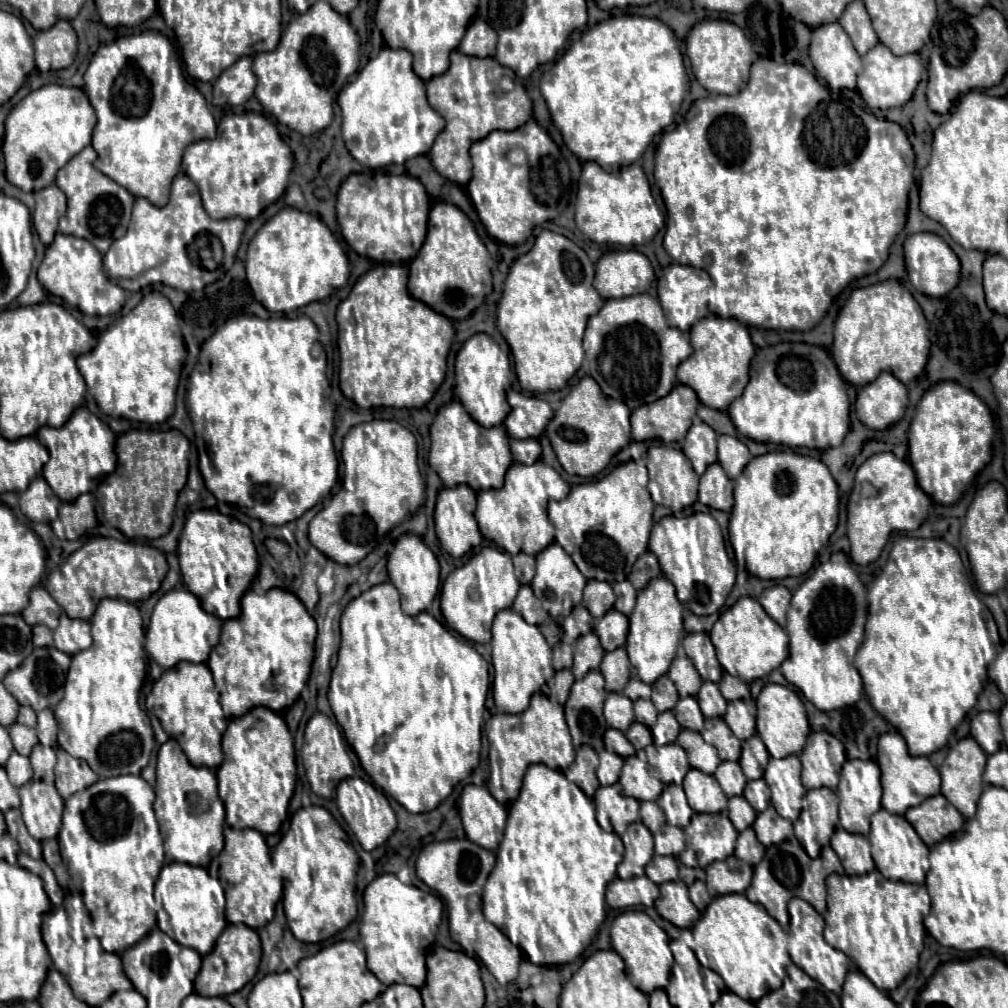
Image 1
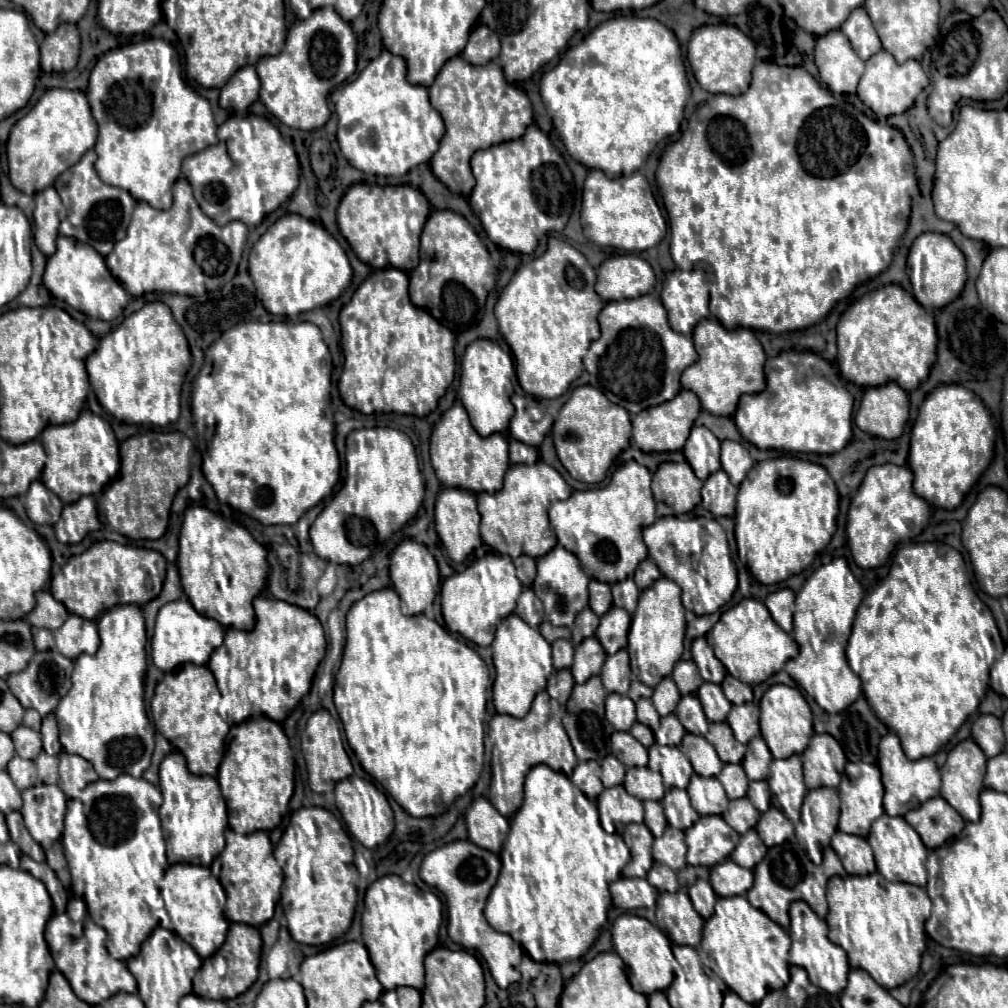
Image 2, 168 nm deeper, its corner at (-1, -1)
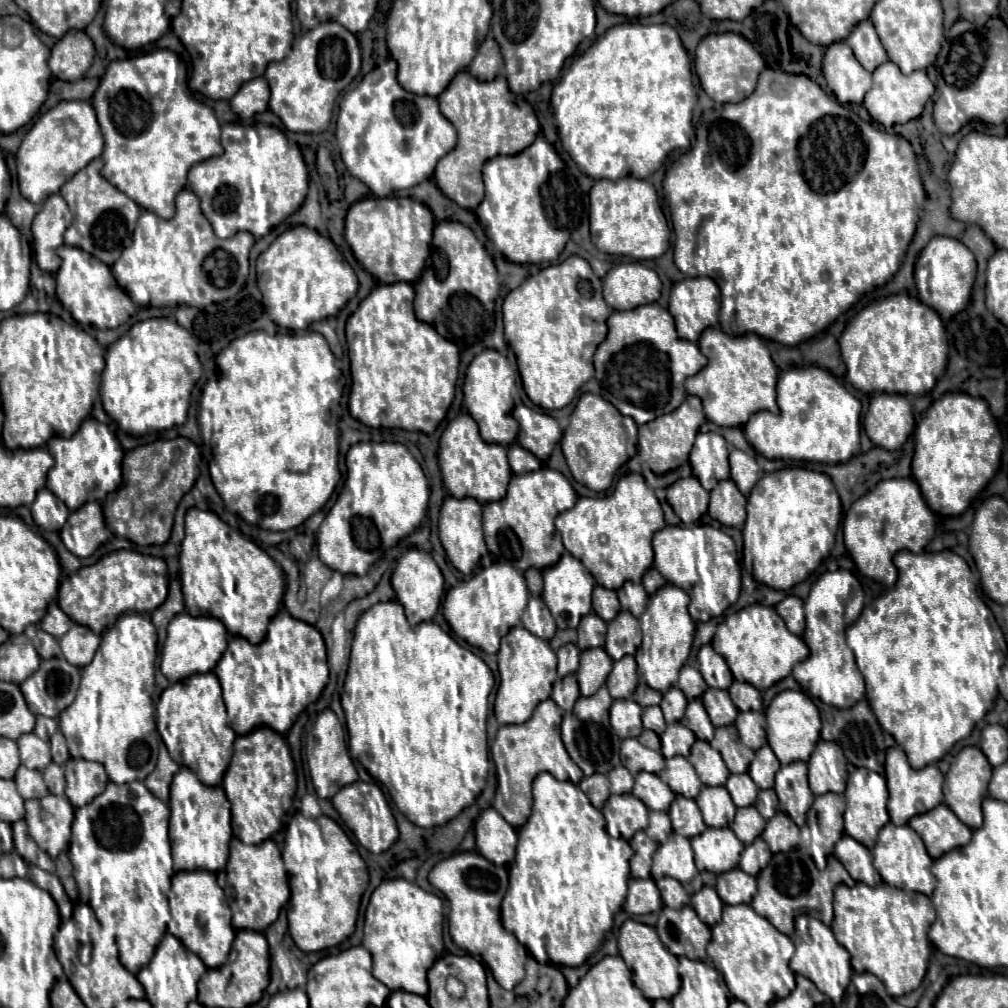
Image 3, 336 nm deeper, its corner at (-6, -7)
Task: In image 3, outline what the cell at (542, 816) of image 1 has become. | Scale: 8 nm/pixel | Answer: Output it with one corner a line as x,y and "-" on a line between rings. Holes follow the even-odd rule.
542,771
532,787
534,807
530,819
518,829
516,855
510,865
510,887
502,905
502,921
538,963
578,967
602,944
606,931
612,927
614,913
622,909
628,891
628,861
632,848
626,839
612,839
606,833
602,811
596,809
572,781
558,781

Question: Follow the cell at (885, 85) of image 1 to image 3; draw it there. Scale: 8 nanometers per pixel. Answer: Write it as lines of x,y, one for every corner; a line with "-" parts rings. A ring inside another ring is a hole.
886,61
884,65
880,65
880,69
876,69
876,73
872,73
872,79
874,79
874,85
866,93
862,105
868,109
870,117
874,121
882,123
884,127
892,127
896,123
908,123
910,119
920,117
926,101
934,95
934,85
928,79
926,71
902,75
898,65
892,61

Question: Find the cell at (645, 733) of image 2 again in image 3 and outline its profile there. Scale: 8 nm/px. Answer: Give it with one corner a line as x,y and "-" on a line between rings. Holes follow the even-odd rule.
644,729
644,731
642,731
642,735
638,737
638,741
640,741
642,745
648,745
650,749
656,749
656,751
660,751
660,737
658,737
656,733
648,731
648,729

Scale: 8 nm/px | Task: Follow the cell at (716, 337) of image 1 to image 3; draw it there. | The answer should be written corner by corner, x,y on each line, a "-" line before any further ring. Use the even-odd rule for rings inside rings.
706,329
700,335
698,347
708,359
708,365
694,377
688,377
684,387
690,395
700,397
708,421
722,427
742,427
756,411
768,409
776,413
778,371
772,363
770,351
756,335
732,339
720,329

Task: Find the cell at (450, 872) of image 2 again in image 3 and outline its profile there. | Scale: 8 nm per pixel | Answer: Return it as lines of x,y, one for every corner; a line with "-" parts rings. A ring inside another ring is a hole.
470,851
456,853
436,863
428,875
428,881
432,887
442,891
450,903
448,929
454,943
484,961
504,989
514,989
514,985
524,979
524,959
528,953
522,949
518,939
502,927
500,921
500,905
508,889
508,871
492,865
488,859
480,857
480,853

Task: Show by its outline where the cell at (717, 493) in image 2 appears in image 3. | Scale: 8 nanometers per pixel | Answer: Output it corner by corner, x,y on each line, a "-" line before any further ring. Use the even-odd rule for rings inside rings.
732,479
720,481
716,489
710,491
710,507
708,513
712,519
720,521
728,527
744,527
746,521
746,497
738,491

